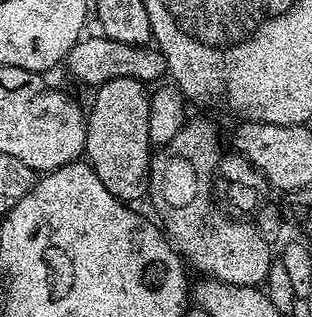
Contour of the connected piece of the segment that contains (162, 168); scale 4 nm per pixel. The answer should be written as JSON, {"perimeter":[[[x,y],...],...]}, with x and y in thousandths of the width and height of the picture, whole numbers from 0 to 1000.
{"perimeter":[[[603,379],[587,407],[567,413],[567,438],[494,473],[478,634],[497,644],[519,719],[603,839],[619,836],[692,886],[830,905],[862,868],[875,773],[801,694],[756,691],[696,644],[683,599],[705,492],[702,420],[686,388]]]}

